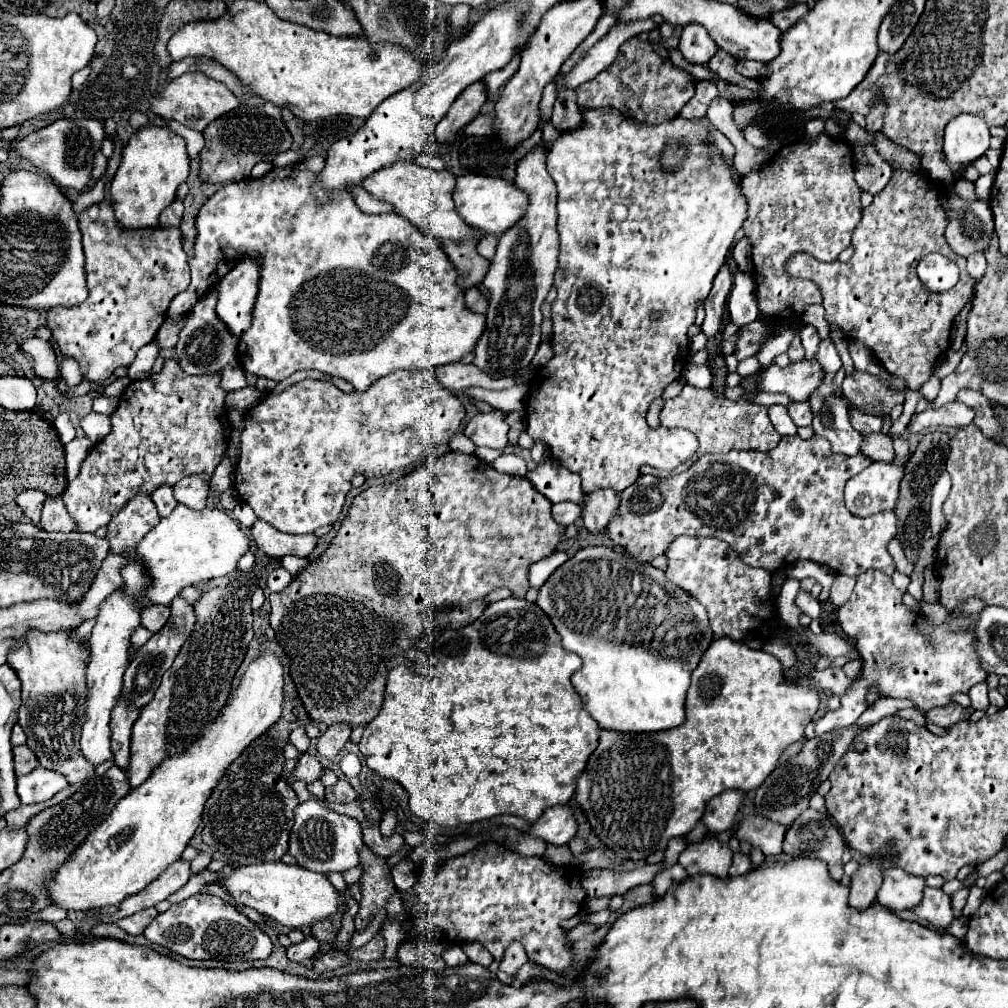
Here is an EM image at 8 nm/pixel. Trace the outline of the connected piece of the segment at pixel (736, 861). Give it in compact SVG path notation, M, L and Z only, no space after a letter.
M735 853L733 855L733 863L731 863L731 869L729 869L729 875L745 875L749 873L753 867L751 867L751 861L747 855L743 853Z

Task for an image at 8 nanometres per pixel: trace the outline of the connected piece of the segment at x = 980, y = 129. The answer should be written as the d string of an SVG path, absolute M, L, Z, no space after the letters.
M957 115L945 127L943 153L949 163L969 165L989 149L989 127L977 115Z

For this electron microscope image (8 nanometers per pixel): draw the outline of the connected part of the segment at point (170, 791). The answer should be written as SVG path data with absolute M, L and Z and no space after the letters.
M273 653L261 655L257 661L249 665L241 683L229 703L223 707L219 717L203 731L203 735L179 757L165 759L153 775L139 787L131 789L107 815L107 819L95 827L87 839L73 851L69 861L49 873L45 877L45 893L49 901L65 911L89 911L101 909L107 905L119 905L129 895L143 891L151 881L155 881L171 863L181 859L183 849L189 845L195 829L201 823L201 813L205 807L207 797L223 777L225 769L231 761L235 761L243 749L261 733L265 733L279 717L281 717L281 703L283 703L283 667Z

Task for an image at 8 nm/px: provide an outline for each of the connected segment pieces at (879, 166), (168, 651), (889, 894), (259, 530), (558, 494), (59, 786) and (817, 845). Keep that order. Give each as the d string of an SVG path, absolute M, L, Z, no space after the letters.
M873 144L857 145L853 148L855 167L855 181L863 191L873 195L881 193L887 187L893 174L892 167L877 152Z
M175 597L173 603L171 603L171 617L169 617L167 625L159 633L155 633L141 651L135 653L129 669L123 675L123 691L121 691L121 697L123 697L125 703L129 703L135 709L141 709L141 707L145 707L153 699L153 693L159 687L163 673L173 665L173 661L175 661L181 645L185 643L185 639L193 631L193 625L195 625L193 607L189 603L185 603L183 599Z
M889 867L883 873L883 885L877 893L877 901L891 911L907 911L921 903L925 879L915 877L901 867Z
M257 519L255 525L251 527L251 537L261 551L265 551L267 555L277 557L277 559L281 559L285 555L309 557L317 545L317 537L313 533L307 533L307 535L281 533L275 527L271 527L267 521L261 521L261 519Z
M545 459L537 465L535 471L529 471L525 477L551 503L573 501L579 505L585 499L579 475L559 467L559 463L555 463L553 459Z
M37 767L29 775L23 775L17 779L17 795L23 805L33 803L45 803L51 797L55 797L59 791L67 789L71 783L65 775L59 775L53 769Z
M807 809L791 823L787 829L785 841L783 841L785 853L797 853L805 851L811 857L823 859L829 865L829 873L833 879L843 877L843 853L845 853L845 841L839 833L837 825L823 813L815 809Z

